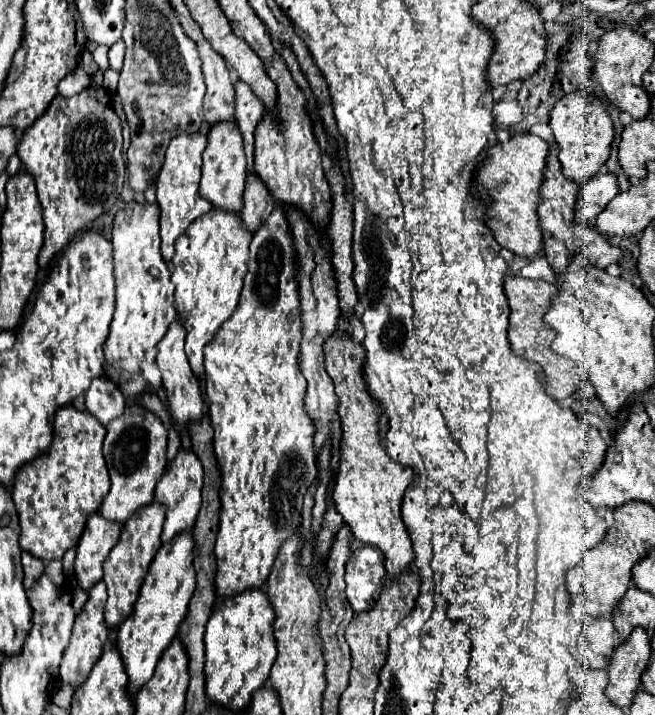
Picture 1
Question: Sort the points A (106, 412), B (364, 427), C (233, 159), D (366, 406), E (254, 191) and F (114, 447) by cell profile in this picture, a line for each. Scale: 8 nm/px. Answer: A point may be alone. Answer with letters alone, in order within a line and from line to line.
A
B D
C
E
F

